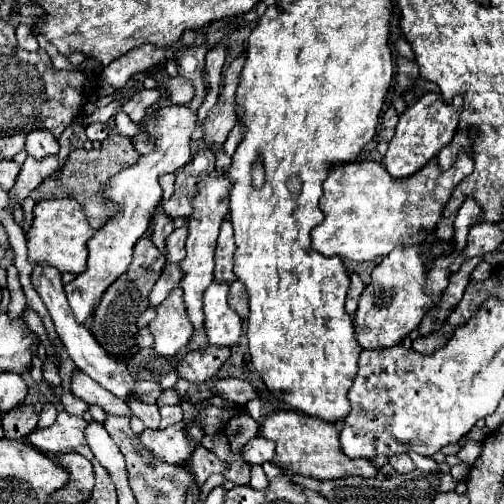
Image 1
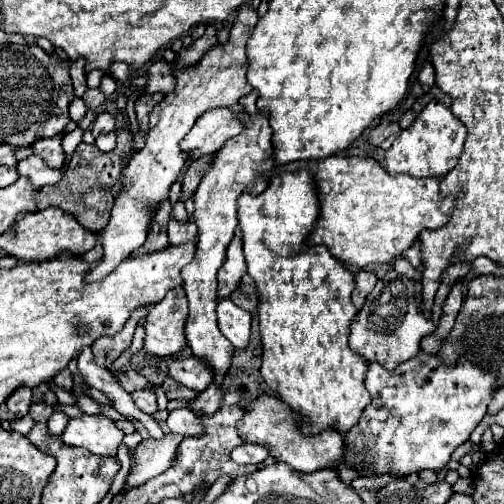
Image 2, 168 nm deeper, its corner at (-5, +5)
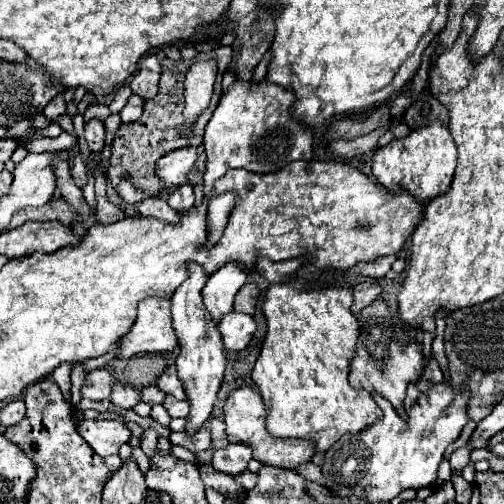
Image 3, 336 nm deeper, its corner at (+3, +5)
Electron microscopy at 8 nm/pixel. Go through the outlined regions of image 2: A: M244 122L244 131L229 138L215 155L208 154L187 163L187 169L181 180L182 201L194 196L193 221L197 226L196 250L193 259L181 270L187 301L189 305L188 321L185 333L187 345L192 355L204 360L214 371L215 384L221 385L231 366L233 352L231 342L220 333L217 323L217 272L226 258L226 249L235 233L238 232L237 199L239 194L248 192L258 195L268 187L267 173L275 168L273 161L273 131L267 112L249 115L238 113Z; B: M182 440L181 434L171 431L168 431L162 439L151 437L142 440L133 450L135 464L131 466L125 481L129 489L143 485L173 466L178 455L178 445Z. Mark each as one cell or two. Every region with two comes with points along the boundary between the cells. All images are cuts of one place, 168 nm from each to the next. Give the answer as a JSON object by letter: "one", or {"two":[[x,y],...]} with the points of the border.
{"A":{"two":[[214,155],[201,175],[193,194]]},"B":"one"}

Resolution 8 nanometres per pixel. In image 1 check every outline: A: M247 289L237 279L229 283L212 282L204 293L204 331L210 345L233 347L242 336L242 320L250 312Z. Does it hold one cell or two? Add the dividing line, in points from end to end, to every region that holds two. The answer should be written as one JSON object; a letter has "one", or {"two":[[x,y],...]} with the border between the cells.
{"A":{"two":[[230,284],[228,286],[227,303],[241,320]]}}

